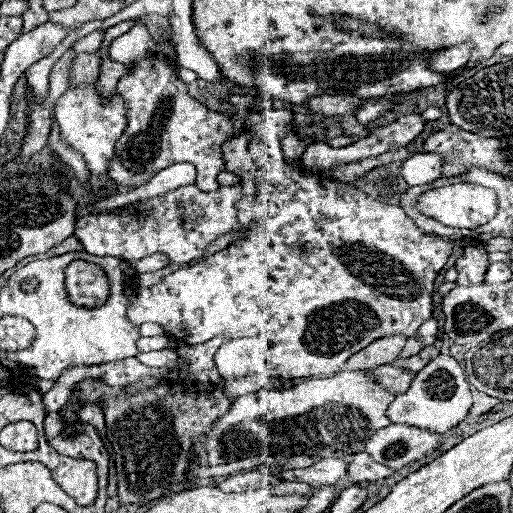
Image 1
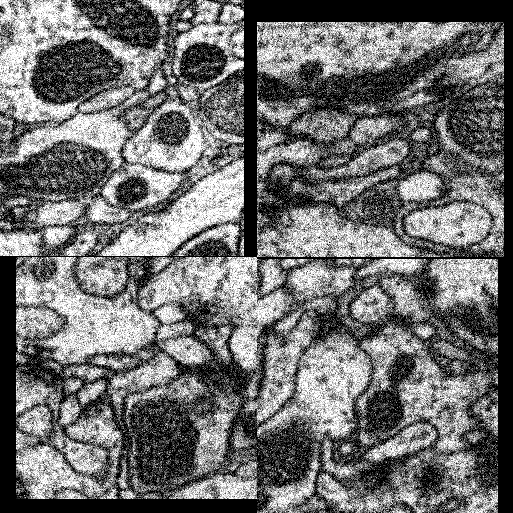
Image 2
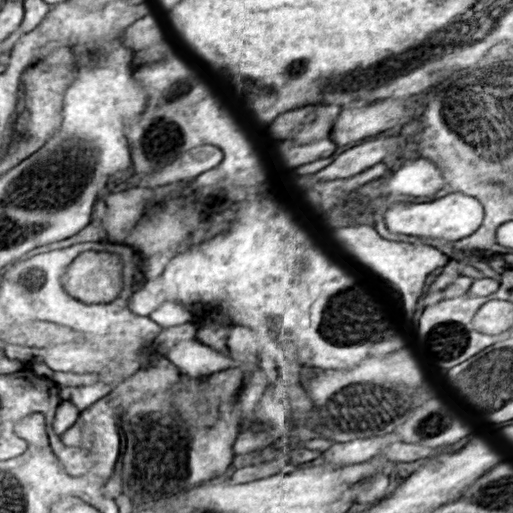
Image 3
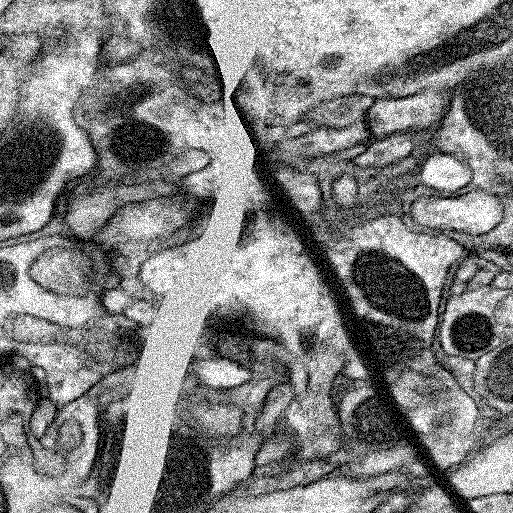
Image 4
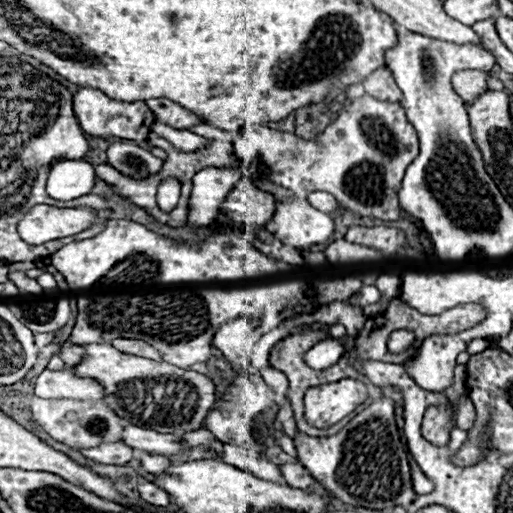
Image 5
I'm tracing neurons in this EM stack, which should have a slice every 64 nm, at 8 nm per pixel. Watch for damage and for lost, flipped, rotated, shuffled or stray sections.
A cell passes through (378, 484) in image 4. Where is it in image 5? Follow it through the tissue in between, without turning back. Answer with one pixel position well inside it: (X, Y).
(158, 465)

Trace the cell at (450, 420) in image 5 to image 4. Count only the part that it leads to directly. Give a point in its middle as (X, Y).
(70, 433)

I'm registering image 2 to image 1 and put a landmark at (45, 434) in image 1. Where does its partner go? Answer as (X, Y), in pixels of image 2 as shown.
(61, 419)

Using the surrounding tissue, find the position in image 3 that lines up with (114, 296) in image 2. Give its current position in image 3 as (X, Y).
(108, 303)

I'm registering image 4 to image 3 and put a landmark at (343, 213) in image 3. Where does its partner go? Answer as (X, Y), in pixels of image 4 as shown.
(376, 202)

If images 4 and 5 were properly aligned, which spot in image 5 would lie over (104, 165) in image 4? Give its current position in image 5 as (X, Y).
(393, 204)

